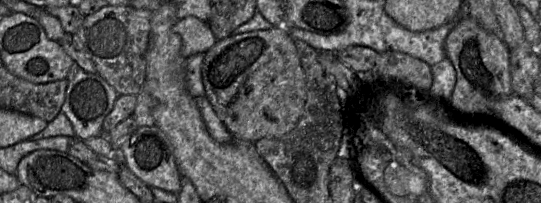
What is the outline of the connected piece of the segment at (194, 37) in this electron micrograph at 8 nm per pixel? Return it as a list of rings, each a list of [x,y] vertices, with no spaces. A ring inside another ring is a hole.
[[[186,16],[178,20],[174,31],[181,37],[180,53],[185,59],[199,53],[205,54],[218,41],[208,22],[195,16]]]

